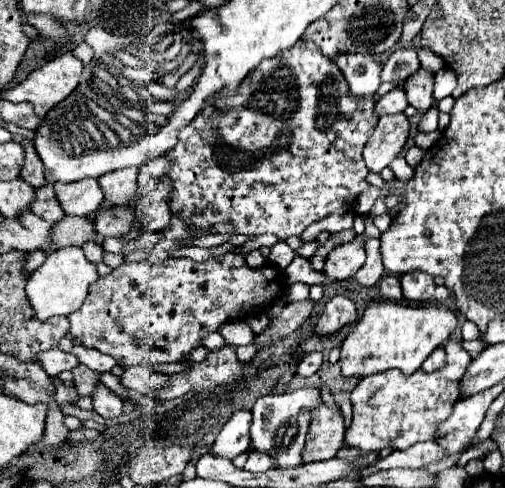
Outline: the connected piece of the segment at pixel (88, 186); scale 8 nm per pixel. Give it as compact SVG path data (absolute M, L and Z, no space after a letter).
M78 180L72 184L54 184L54 192L64 212L72 216L86 216L88 212L94 212L104 200L98 180Z

